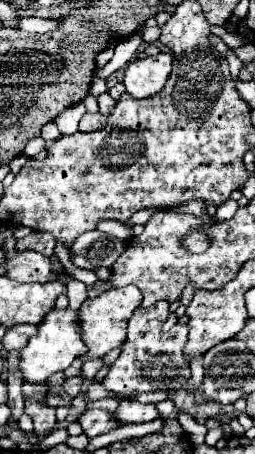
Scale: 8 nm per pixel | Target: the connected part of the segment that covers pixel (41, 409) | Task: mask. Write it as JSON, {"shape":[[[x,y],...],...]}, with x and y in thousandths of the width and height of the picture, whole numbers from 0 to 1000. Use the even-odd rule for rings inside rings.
{"shape":[[[102,883],[102,910],[133,927],[133,954],[180,958],[220,941],[220,910],[173,883]]]}

